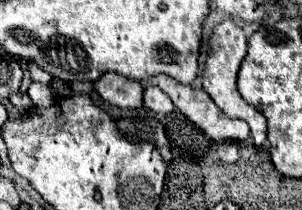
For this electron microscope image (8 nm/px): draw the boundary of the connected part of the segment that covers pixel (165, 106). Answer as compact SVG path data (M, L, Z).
M146 85L144 87L144 107L148 107L154 113L172 113L174 103L170 97L156 85Z

